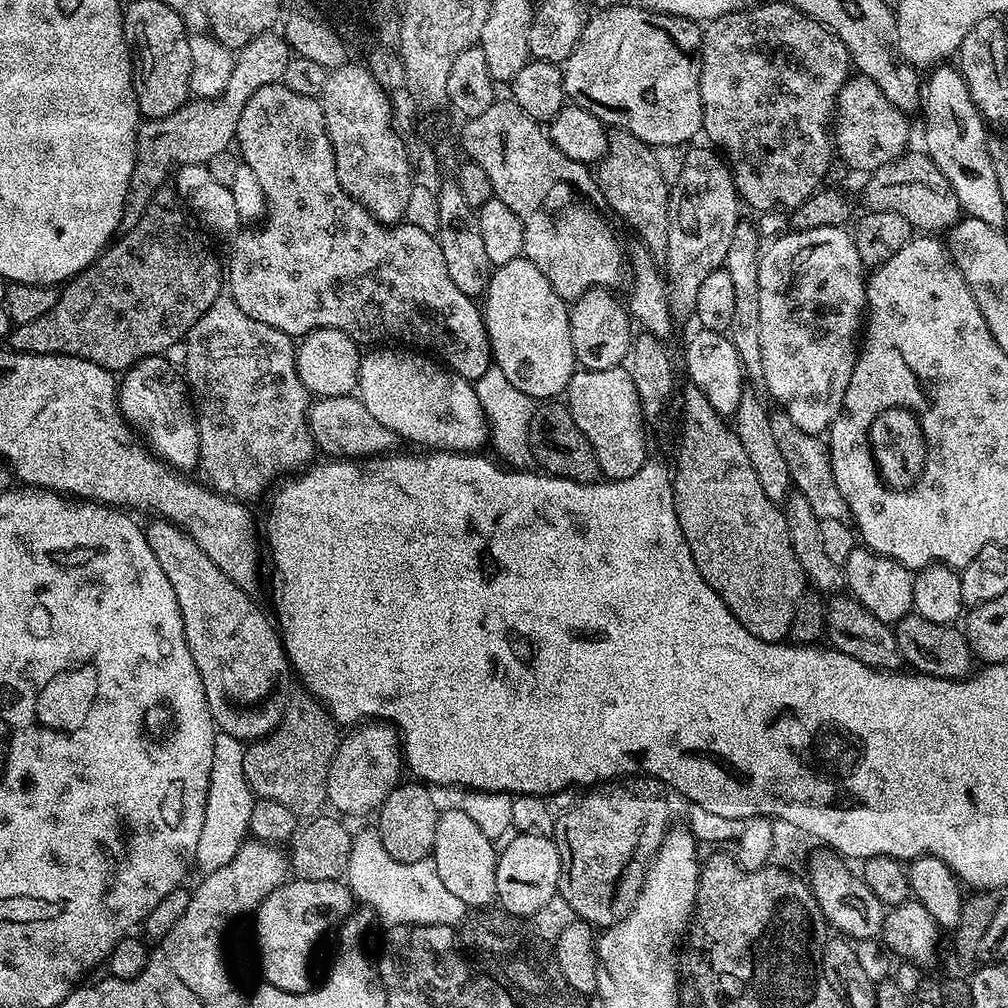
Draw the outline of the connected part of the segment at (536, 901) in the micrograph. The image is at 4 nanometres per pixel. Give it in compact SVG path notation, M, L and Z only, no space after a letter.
M516 834L508 842L505 848L499 849L496 857L496 900L499 907L505 908L510 914L521 918L531 918L538 910L542 910L542 906L546 906L546 902L550 902L550 898L558 895L560 887L558 846L552 836L538 834Z

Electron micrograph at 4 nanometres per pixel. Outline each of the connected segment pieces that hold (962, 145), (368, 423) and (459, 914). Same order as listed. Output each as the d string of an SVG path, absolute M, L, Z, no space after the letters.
M936 66L927 73L920 89L920 108L924 112L924 144L926 155L942 170L958 198L961 209L974 218L982 218L990 226L1000 228L1003 225L1006 209L1002 206L1002 193L998 191L998 177L994 175L994 166L988 153L989 135L986 134L986 121L974 106L970 90L955 67Z
M355 395L322 396L311 401L308 409L308 429L313 445L328 458L367 458L383 456L397 447L398 437L391 432Z
M375 830L369 832L356 832L352 837L352 849L350 850L350 862L346 873L346 883L352 890L353 897L361 905L372 909L373 913L384 923L384 926L393 924L451 924L459 925L465 919L466 909L450 890L446 890L442 878L438 878L438 866L434 866L431 858L403 864L390 854L386 854L386 846L382 846L380 834Z

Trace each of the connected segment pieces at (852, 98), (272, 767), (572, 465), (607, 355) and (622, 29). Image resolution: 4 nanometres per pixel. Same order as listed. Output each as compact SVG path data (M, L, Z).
M856 74L845 82L844 89L842 89L836 98L836 109L838 111L838 124L840 120L840 126L837 129L835 127L834 130L834 152L839 159L841 156L845 160L843 163L849 169L852 167L854 171L864 172L863 174L874 173L882 165L894 162L898 157L904 155L906 149L909 147L909 117L901 108L894 106L894 102L890 102L890 98L886 98L886 94L882 90L878 90L876 83L868 76Z
M303 695L289 699L282 722L269 736L245 747L242 770L253 797L282 802L297 818L312 818L323 809L320 807L328 804L328 775L342 732L315 696Z
M537 403L534 418L530 418L530 450L547 475L561 476L579 484L594 484L601 479L598 454L594 454L590 438L578 430L578 422L574 422L567 403Z
M606 288L586 290L577 300L571 301L568 321L570 338L574 346L577 365L581 369L610 370L621 367L629 359L634 339L633 321L623 303L615 300L613 293Z
M624 2L616 3L613 8L599 9L595 14L589 15L586 26L582 30L582 38L574 46L570 58L562 65L564 76L564 95L571 103L579 108L590 110L606 126L621 128L634 138L652 145L653 149L672 148L675 144L684 144L687 140L692 140L697 135L701 135L704 119L702 118L702 94L700 93L700 41L702 39L702 28L699 23L691 20L683 20L680 16L666 16L657 14L643 6L635 8L632 4Z

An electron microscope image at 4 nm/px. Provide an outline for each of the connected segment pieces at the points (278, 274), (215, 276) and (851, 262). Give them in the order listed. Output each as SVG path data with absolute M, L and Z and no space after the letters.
M283 82L262 86L252 95L250 102L246 102L246 110L242 110L242 118L238 118L235 143L238 145L238 152L243 162L257 175L258 182L261 183L262 190L265 192L267 204L267 215L263 223L259 226L249 227L249 232L240 230L235 233L234 239L236 241L232 244L232 257L229 258L228 264L226 260L226 288L232 300L242 310L242 314L246 314L250 318L258 318L258 322L266 322L266 326L274 326L274 330L282 330L293 338L303 338L309 332L319 328L333 328L334 330L342 330L360 346L376 346L381 342L395 342L400 346L415 346L417 349L431 354L441 365L447 366L469 382L475 382L478 378L482 378L482 374L486 374L486 370L493 367L492 347L488 341L488 331L484 325L481 305L473 297L462 294L462 291L454 286L453 279L449 277L449 271L446 270L445 259L437 237L426 230L418 230L418 226L407 222L391 226L381 224L359 202L350 198L346 194L346 190L342 190L342 186L338 182L334 150L328 137L326 118L317 97L294 94L294 90L290 90Z
M153 199L130 231L109 244L89 268L83 268L59 289L58 302L42 318L15 325L6 337L7 347L14 352L82 358L113 374L123 374L147 356L167 353L167 348L175 344L177 347L194 322L222 295L222 264L204 245L203 238L184 224L185 209L179 203L167 204L160 199Z
M843 227L802 230L801 232L788 230L773 239L761 251L760 265L758 266L758 322L761 326L760 337L762 338L762 374L764 375L762 384L763 387L768 387L769 394L780 403L777 405L790 417L794 426L798 426L798 430L817 434L827 433L828 429L832 427L832 423L836 421L836 416L842 410L842 402L846 398L846 386L850 382L850 374L854 374L858 355L858 337L862 332L862 321L866 316L867 303L866 269L858 258L858 246L854 246L852 232Z

